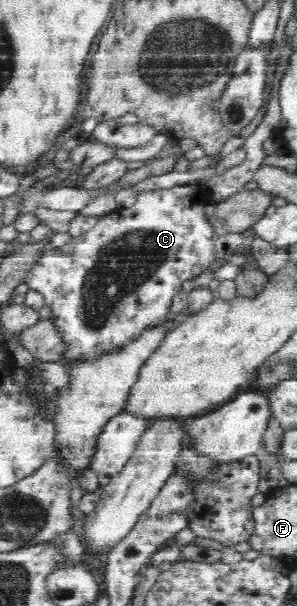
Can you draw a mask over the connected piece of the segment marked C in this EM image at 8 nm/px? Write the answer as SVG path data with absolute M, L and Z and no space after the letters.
M181 185L142 193L130 208L117 208L102 217L83 237L42 253L27 271L23 283L27 291L41 295L44 306L51 311L49 320L63 344L59 361L63 359L70 371L77 364L92 364L107 354L128 348L148 329L164 327L181 285L187 279L195 280L215 261L215 233L203 214L205 205L195 203L195 199L201 199L195 196L195 191L192 185Z

